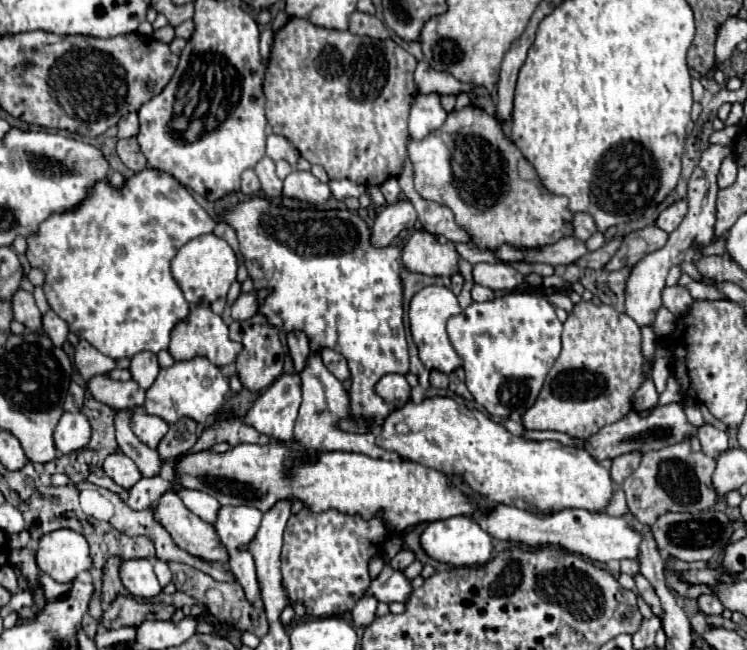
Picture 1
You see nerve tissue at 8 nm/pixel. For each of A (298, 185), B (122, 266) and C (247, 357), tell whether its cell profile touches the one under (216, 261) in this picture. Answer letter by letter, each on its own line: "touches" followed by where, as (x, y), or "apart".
A: apart
B: touches (172, 260)
C: apart

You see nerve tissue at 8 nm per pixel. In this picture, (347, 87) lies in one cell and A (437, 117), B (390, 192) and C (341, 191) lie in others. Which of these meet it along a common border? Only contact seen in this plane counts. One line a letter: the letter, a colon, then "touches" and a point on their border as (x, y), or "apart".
A: touches (408, 116)
B: touches (387, 179)
C: touches (350, 181)

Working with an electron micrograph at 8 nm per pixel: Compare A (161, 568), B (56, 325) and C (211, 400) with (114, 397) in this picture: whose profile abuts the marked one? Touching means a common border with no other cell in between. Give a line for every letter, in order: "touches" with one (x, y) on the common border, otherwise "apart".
A: apart
B: apart
C: touches (144, 400)

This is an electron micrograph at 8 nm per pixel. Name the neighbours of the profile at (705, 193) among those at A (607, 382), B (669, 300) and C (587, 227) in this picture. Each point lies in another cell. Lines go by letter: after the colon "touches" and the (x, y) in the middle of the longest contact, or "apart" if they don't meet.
A: touches (631, 317)
B: touches (661, 295)
C: apart

